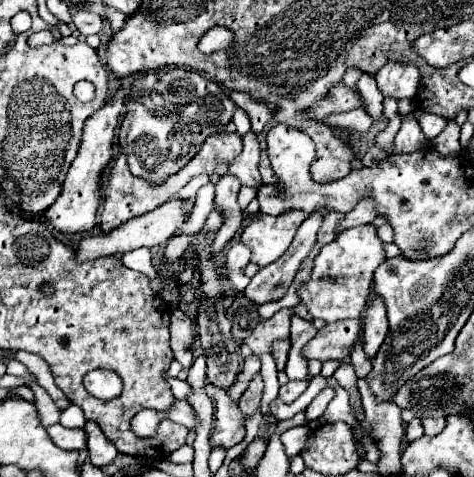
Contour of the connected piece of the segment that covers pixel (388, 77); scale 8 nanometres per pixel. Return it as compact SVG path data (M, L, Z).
M389 61L383 69L379 69L375 81L383 97L393 97L395 101L409 99L417 91L419 69L415 65L401 65Z

